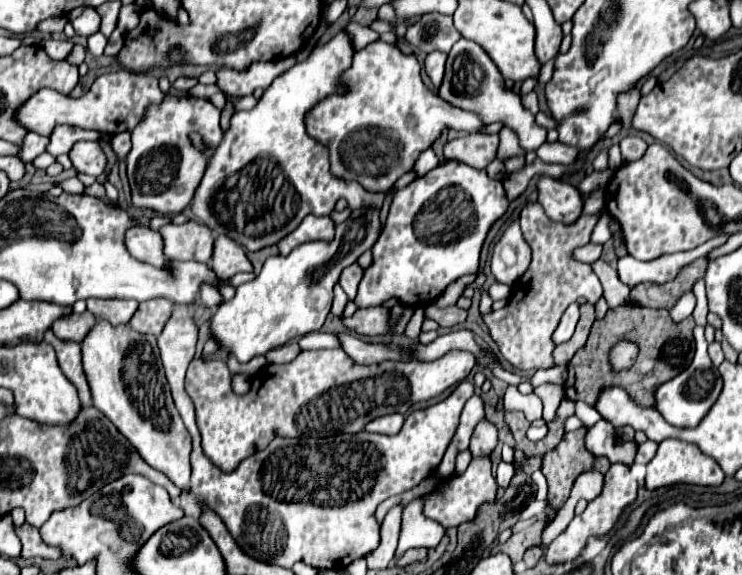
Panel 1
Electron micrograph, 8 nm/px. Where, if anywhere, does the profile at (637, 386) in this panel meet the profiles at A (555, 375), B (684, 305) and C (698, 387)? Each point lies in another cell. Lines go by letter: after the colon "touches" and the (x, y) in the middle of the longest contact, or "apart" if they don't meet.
A: touches (569, 376)
B: touches (675, 320)
C: touches (682, 369)

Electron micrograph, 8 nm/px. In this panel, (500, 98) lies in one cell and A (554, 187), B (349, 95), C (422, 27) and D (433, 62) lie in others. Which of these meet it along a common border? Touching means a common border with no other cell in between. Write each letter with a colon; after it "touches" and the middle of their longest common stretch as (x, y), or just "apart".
A: apart
B: touches (461, 108)
C: touches (452, 45)
D: touches (444, 72)

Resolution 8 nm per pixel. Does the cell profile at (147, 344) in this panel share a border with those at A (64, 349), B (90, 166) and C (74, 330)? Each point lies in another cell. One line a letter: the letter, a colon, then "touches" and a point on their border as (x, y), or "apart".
A: touches (85, 374)
B: apart
C: touches (89, 332)

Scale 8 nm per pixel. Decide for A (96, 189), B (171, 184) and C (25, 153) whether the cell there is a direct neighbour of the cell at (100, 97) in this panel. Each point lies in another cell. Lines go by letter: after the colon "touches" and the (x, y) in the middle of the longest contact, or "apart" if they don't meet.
A: apart
B: touches (145, 110)
C: touches (38, 133)

